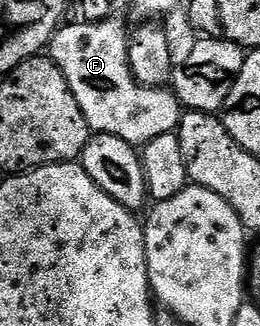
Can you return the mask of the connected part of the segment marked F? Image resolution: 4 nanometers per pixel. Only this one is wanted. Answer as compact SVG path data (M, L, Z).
M116 19L65 23L52 37L50 55L62 70L93 133L110 134L127 144L143 146L179 129L182 105L167 87L147 88L137 82L128 64L130 36L124 33L123 22Z

